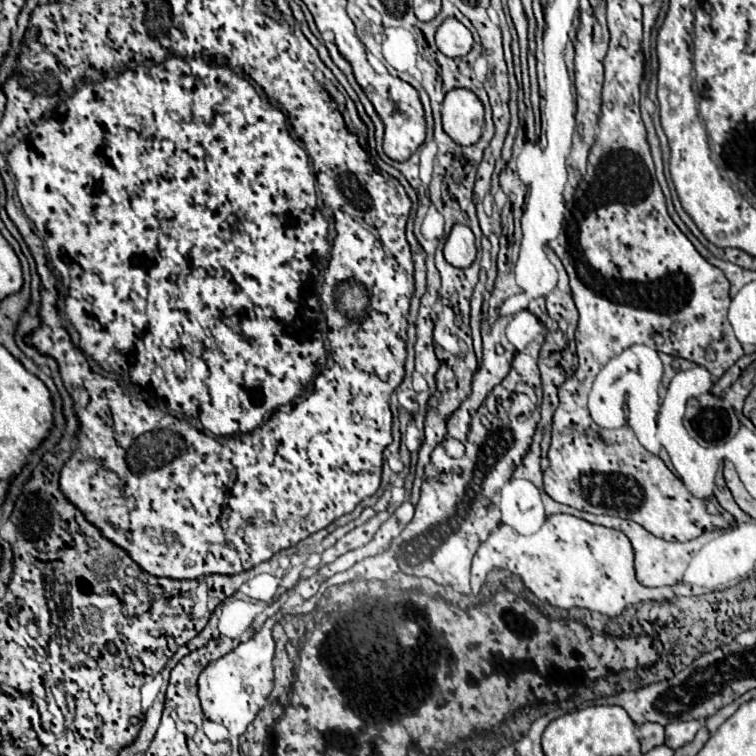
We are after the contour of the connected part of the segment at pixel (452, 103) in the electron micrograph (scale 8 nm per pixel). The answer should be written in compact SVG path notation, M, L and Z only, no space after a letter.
M465 88L451 90L443 100L443 130L459 146L473 146L483 132L483 104Z

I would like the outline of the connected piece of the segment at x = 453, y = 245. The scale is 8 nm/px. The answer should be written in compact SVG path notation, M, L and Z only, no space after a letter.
M455 224L451 234L445 240L443 248L445 260L455 268L469 268L475 262L477 248L475 248L475 236L469 230L469 226Z

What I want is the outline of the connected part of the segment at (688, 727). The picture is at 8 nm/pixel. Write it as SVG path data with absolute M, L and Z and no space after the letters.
M699 720L677 722L677 724L665 726L665 746L669 746L671 750L677 750L677 748L689 744L695 738L699 728L701 728Z

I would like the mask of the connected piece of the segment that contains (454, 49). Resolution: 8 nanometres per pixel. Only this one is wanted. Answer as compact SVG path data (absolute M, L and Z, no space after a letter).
M449 18L439 26L435 34L435 42L437 42L437 48L449 58L467 56L469 50L473 48L471 32L455 18Z

